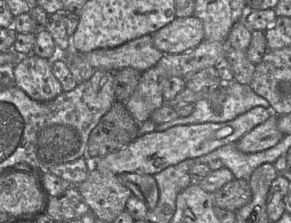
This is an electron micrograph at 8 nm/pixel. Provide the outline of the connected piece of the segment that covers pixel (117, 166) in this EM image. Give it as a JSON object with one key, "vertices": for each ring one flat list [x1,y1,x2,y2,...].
{"vertices":[[256,106,227,122,178,125,162,131,146,132,138,135,124,148,99,159,92,159,92,167,104,168,116,175,124,172,154,175,186,159,203,156,226,144,236,143,246,133,265,122,272,114,270,108]]}

